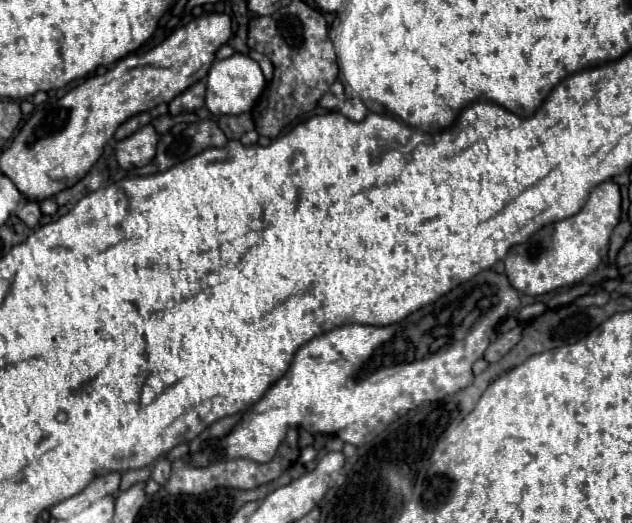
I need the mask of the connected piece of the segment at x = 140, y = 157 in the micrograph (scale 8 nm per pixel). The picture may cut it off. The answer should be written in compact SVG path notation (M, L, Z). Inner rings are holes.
M148 124L148 126L142 126L140 130L136 130L136 134L116 142L114 154L116 154L118 164L124 170L132 170L132 168L146 166L154 158L156 144L158 144L158 134L156 134L154 126Z

